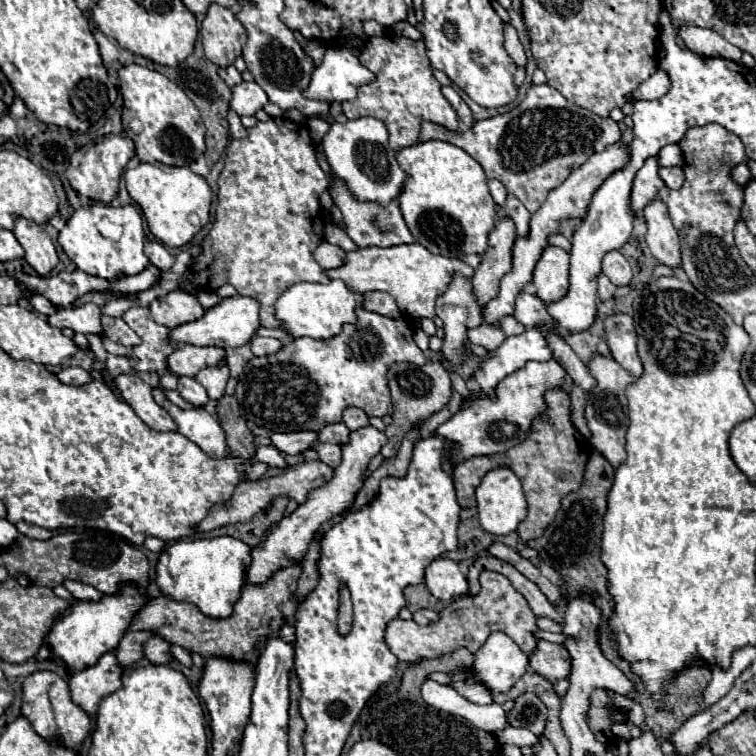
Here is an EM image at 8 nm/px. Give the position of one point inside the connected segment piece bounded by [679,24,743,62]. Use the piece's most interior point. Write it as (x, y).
(703, 41)

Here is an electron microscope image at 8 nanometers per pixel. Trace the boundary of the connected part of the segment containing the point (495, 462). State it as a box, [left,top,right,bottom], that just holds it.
[453,456,499,508]

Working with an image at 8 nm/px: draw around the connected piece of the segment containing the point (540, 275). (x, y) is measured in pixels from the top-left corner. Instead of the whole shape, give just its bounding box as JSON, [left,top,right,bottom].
[533,246,569,304]

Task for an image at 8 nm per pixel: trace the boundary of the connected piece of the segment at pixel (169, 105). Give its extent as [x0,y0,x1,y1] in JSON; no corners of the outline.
[119,64,205,166]

